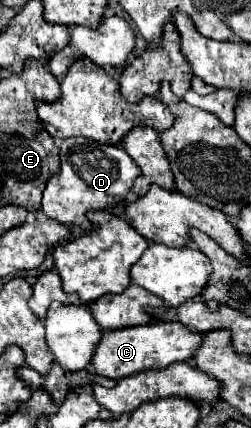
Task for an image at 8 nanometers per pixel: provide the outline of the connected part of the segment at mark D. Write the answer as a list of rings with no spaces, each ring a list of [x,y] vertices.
[[[84,137],[64,139],[60,143],[60,173],[52,175],[46,183],[42,211],[48,219],[54,219],[68,227],[76,225],[88,231],[92,229],[92,223],[84,213],[90,209],[108,209],[124,201],[138,175],[140,167],[128,157],[122,147],[92,143],[92,139]]]

